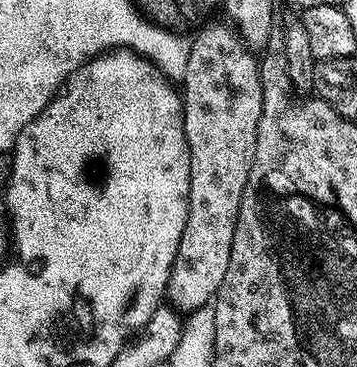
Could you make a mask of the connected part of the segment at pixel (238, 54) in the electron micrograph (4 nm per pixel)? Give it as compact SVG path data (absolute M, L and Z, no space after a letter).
M230 22L205 24L196 33L195 39L190 40L190 44L189 65L185 65L185 77L181 80L183 128L191 158L189 209L181 241L177 245L177 257L173 261L171 276L167 282L170 302L187 313L208 306L218 295L221 281L225 281L225 269L229 269L229 253L233 249L233 233L237 225L241 193L245 193L245 181L249 181L249 169L255 156L257 125L261 121L263 104L259 59L247 48L250 46Z

